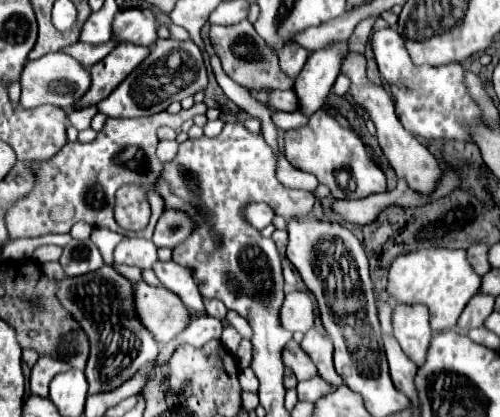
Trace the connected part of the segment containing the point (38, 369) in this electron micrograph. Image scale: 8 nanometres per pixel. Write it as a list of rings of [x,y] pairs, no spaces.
[[[41,353],[39,355],[39,361],[33,365],[31,369],[31,377],[29,377],[29,383],[31,383],[31,393],[33,395],[39,395],[39,397],[47,397],[47,387],[51,383],[51,379],[57,375],[57,373],[63,373],[67,371],[69,365],[65,361],[59,361],[47,353]]]

